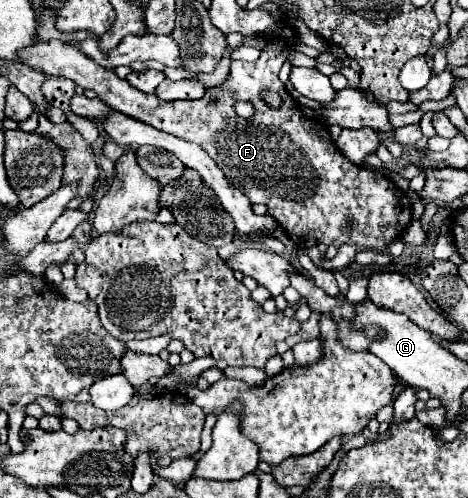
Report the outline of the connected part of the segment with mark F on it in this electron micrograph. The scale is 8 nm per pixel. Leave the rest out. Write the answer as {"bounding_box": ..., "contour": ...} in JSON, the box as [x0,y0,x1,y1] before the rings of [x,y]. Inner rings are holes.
{"bounding_box":[18,40,412,252],"contour":[[[60,40],[52,42],[38,42],[30,48],[24,48],[18,52],[20,58],[30,66],[36,68],[48,76],[62,76],[68,80],[74,80],[74,84],[94,90],[98,98],[108,104],[110,108],[124,112],[126,116],[132,116],[140,122],[146,122],[162,132],[168,132],[172,136],[178,136],[182,140],[190,140],[204,148],[208,156],[226,172],[226,180],[230,184],[242,188],[242,192],[252,200],[252,204],[266,204],[268,214],[284,228],[284,232],[292,238],[296,248],[306,250],[316,244],[326,244],[326,246],[336,246],[340,248],[342,244],[352,244],[356,250],[378,250],[386,252],[388,246],[400,238],[400,234],[406,230],[406,226],[412,222],[412,202],[410,198],[384,174],[376,170],[368,170],[364,166],[356,166],[342,152],[336,148],[334,140],[330,138],[326,126],[320,120],[312,120],[304,116],[300,104],[286,92],[284,84],[278,78],[278,72],[282,64],[288,58],[288,44],[282,44],[282,40],[270,40],[268,46],[262,50],[262,56],[256,62],[242,62],[242,60],[232,60],[230,64],[230,74],[228,78],[214,88],[208,88],[204,98],[200,100],[158,100],[156,94],[144,94],[136,88],[132,88],[126,80],[120,80],[112,68],[102,68],[94,60],[86,58],[78,48],[68,46]],[[260,90],[276,90],[284,106],[280,110],[272,110],[264,106],[260,100]],[[234,96],[238,100],[246,100],[254,104],[254,114],[252,118],[240,118],[234,112]]]}

